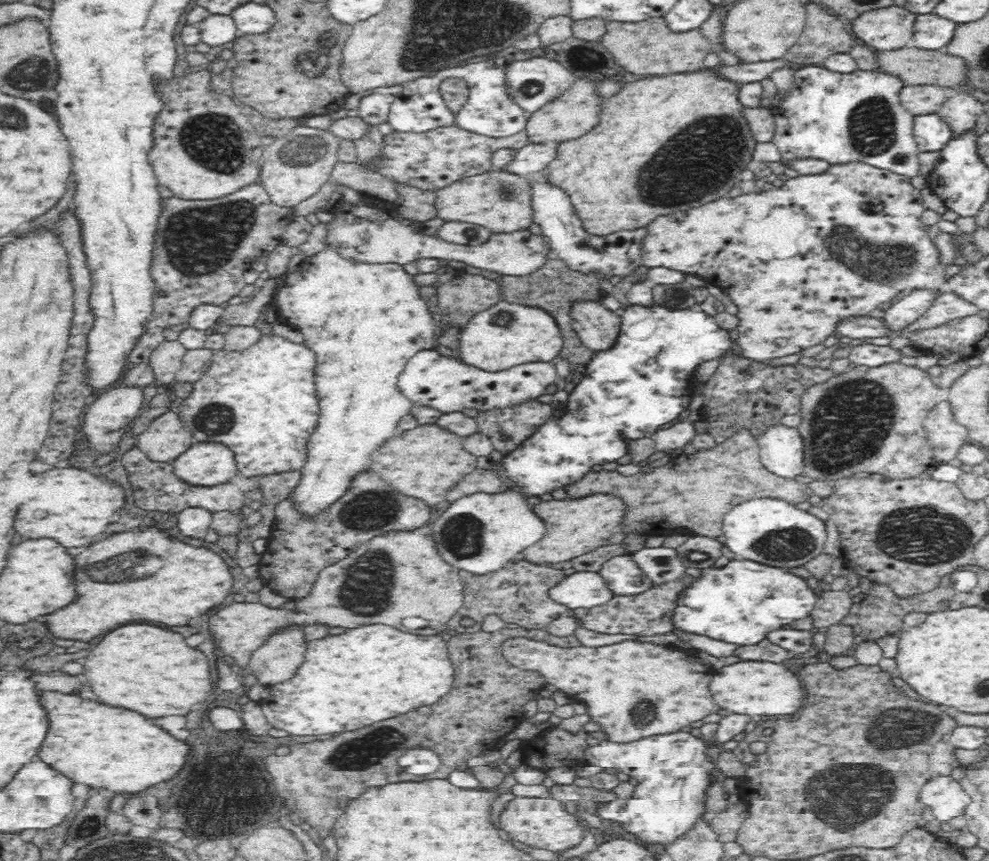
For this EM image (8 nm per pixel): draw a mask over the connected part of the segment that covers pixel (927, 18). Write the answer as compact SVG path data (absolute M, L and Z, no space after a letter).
M922 14L914 21L914 44L924 50L938 50L954 36L957 24L936 14Z

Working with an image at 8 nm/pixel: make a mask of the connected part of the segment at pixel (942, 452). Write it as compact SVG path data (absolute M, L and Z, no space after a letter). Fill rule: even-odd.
M941 401L923 420L924 441L938 464L956 461L960 447L971 443L967 429L955 422L950 404Z

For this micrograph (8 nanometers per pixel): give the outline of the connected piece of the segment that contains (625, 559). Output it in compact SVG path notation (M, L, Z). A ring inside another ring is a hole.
M631 554L612 556L598 570L606 589L619 597L636 595L652 587L652 581L638 568Z

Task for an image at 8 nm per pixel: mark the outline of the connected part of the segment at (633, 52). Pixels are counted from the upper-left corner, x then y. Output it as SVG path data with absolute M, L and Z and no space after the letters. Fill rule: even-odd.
M663 17L649 18L640 22L610 21L605 23L606 32L600 38L607 50L618 60L616 64L626 72L641 76L664 76L705 69L704 60L711 52L710 41L699 28L688 32L674 32Z

